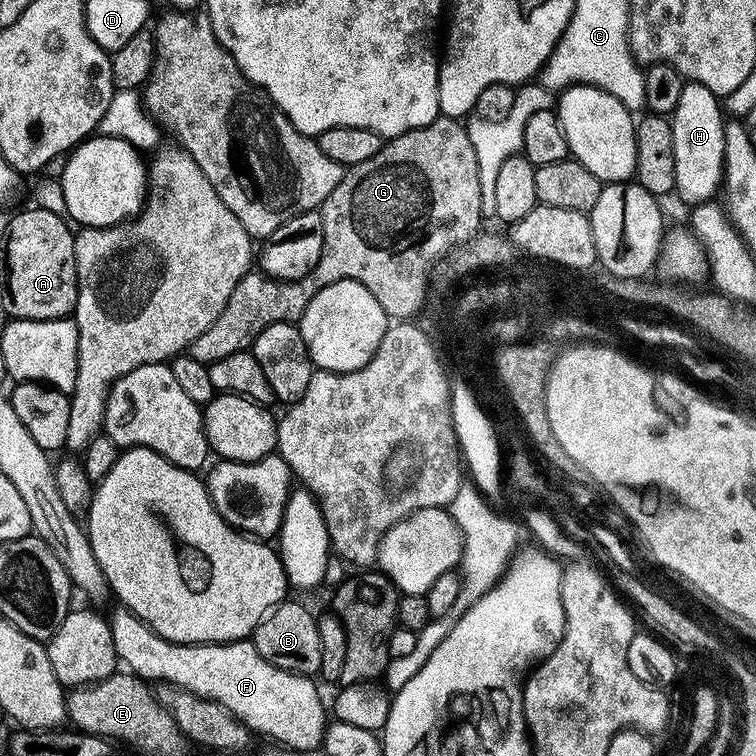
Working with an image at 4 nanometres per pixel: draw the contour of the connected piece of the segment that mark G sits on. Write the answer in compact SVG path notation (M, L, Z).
M439 115L426 127L391 137L373 157L345 171L342 182L330 190L330 198L326 198L318 211L322 218L322 258L318 258L318 266L314 266L306 278L297 280L275 280L259 270L249 270L238 286L234 286L234 294L230 294L230 302L226 302L222 314L218 314L212 325L194 338L190 354L198 362L209 365L218 362L218 358L249 351L266 326L274 322L296 324L304 317L306 306L310 306L318 290L343 280L366 286L390 318L408 322L419 316L425 307L424 299L430 296L432 269L453 250L472 240L482 228L478 160L465 125L457 117Z

